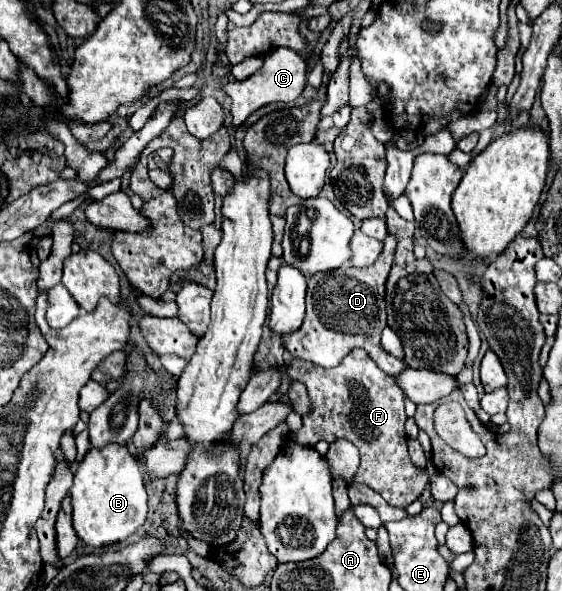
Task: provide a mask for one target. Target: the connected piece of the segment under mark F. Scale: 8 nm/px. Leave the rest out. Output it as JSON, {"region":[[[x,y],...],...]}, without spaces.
{"region":[[[363,349],[351,351],[345,361],[335,369],[323,369],[303,359],[293,359],[285,365],[285,375],[293,381],[301,381],[313,405],[311,415],[303,417],[303,427],[293,433],[295,441],[313,447],[317,441],[325,439],[333,443],[335,439],[351,441],[361,453],[361,465],[355,473],[353,483],[363,483],[375,489],[391,507],[407,509],[429,483],[425,471],[417,471],[407,453],[405,437],[405,409],[403,391],[391,383],[391,375],[385,373]]]}

